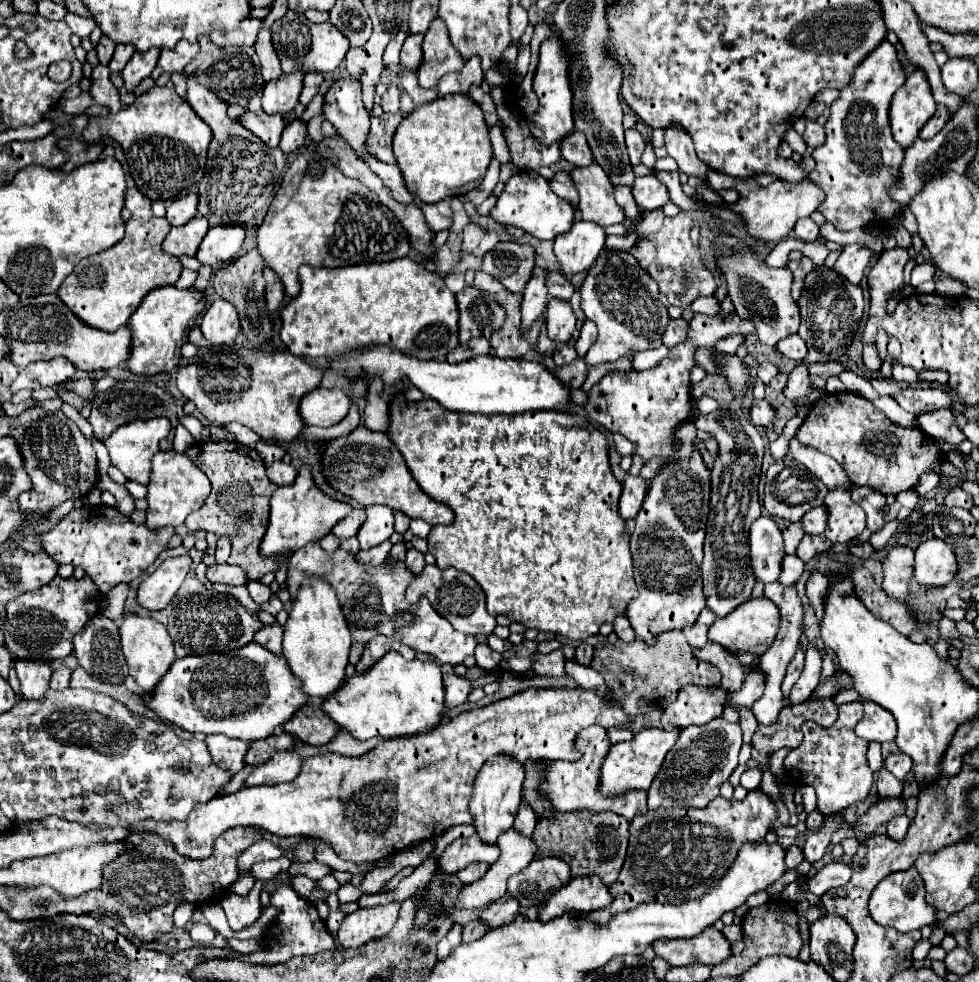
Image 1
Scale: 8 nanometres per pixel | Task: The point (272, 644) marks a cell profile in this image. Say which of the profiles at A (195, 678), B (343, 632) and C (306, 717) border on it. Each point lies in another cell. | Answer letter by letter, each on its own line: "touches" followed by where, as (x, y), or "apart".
A: touches (266, 648)
B: touches (281, 640)
C: apart

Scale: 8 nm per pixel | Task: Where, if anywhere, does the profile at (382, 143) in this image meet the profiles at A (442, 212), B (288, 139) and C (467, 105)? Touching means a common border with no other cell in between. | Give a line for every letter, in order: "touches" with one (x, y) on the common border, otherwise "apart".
A: apart
B: apart
C: touches (392, 140)

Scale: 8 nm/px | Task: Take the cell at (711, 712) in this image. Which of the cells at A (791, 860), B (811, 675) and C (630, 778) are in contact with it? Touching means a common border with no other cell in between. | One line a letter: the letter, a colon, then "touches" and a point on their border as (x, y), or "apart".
A: apart
B: apart
C: touches (670, 729)

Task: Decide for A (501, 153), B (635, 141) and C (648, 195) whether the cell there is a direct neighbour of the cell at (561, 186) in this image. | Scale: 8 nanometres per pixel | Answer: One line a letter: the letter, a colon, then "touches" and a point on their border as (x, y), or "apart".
A: apart
B: apart
C: apart

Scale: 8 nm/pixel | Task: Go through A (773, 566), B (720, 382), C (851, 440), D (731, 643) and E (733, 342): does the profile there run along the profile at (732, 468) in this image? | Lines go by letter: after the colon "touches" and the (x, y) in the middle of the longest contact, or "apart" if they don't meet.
A: touches (749, 546)
B: touches (728, 383)
C: apart
D: touches (734, 608)
E: touches (725, 353)

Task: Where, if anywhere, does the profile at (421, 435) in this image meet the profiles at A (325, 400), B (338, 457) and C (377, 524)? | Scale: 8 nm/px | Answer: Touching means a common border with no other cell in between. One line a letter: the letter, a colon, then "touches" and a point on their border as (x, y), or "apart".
A: apart
B: touches (419, 485)
C: apart

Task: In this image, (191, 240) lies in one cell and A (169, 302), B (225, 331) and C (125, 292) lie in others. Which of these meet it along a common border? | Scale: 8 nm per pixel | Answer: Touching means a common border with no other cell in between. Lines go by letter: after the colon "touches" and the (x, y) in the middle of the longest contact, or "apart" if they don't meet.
A: apart
B: apart
C: touches (162, 244)

